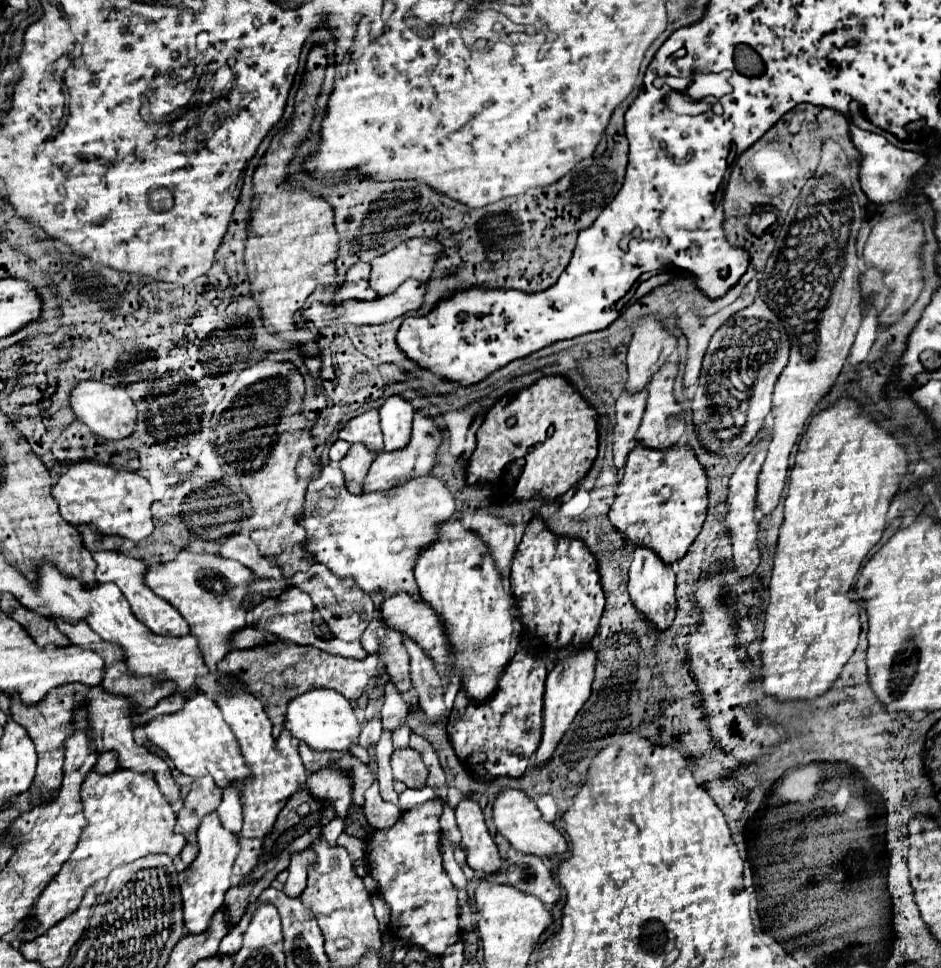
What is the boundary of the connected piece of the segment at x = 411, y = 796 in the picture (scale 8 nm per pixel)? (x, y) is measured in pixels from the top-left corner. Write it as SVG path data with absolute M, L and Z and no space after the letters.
M424 786L424 788L418 788L418 790L408 788L408 790L404 790L404 792L400 794L400 802L398 802L398 806L400 806L400 810L408 810L408 808L416 806L418 802L430 800L432 796L434 796L434 790L432 790L430 786Z

